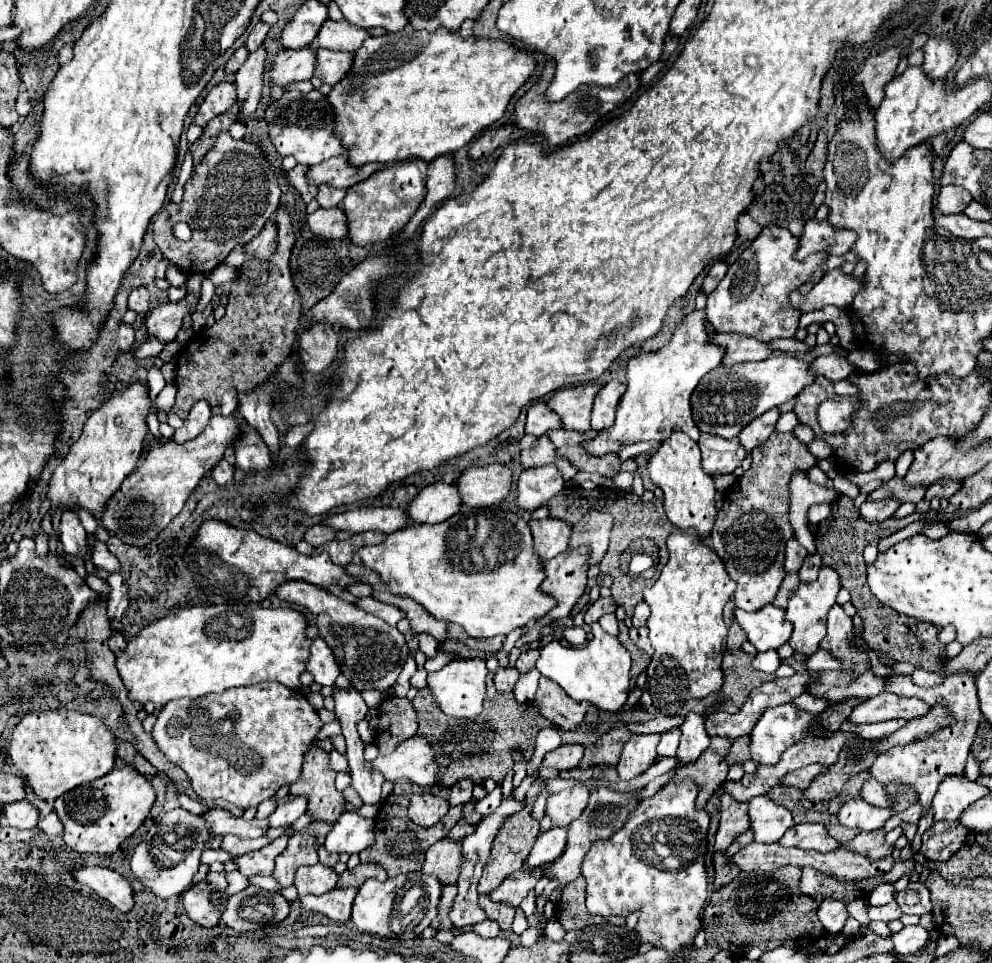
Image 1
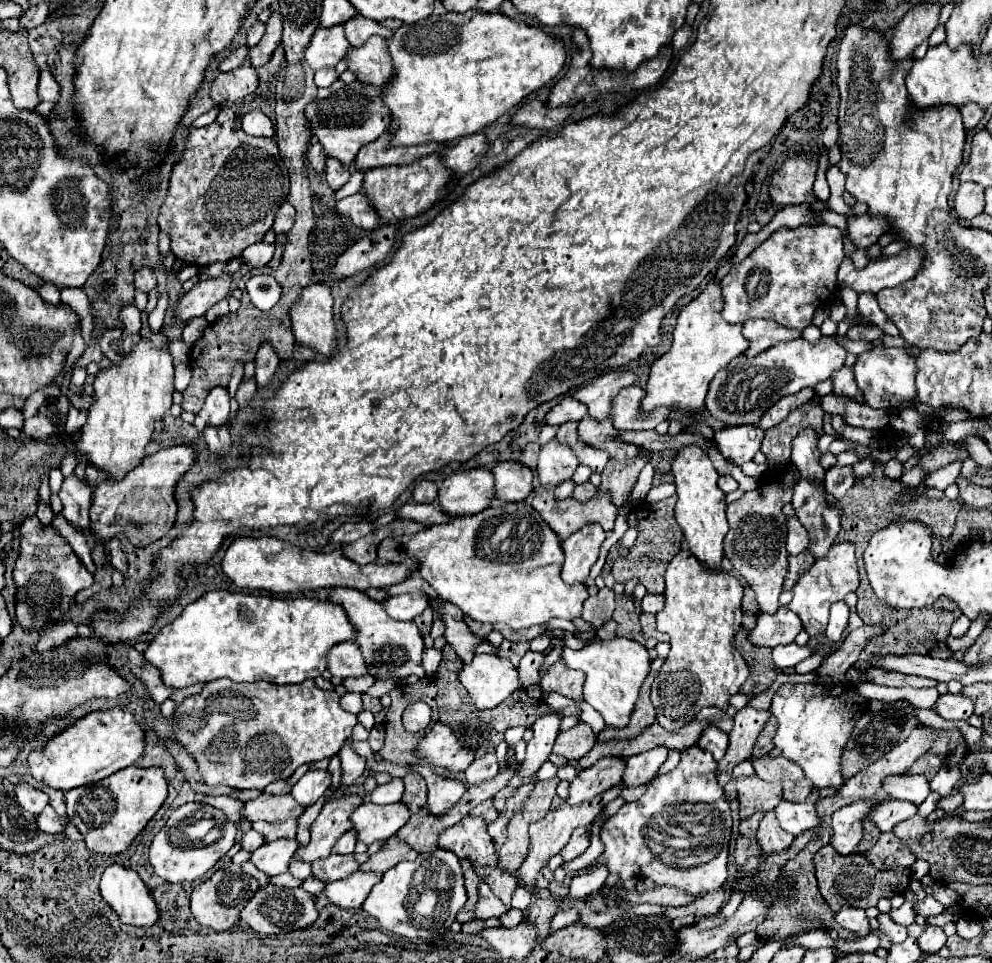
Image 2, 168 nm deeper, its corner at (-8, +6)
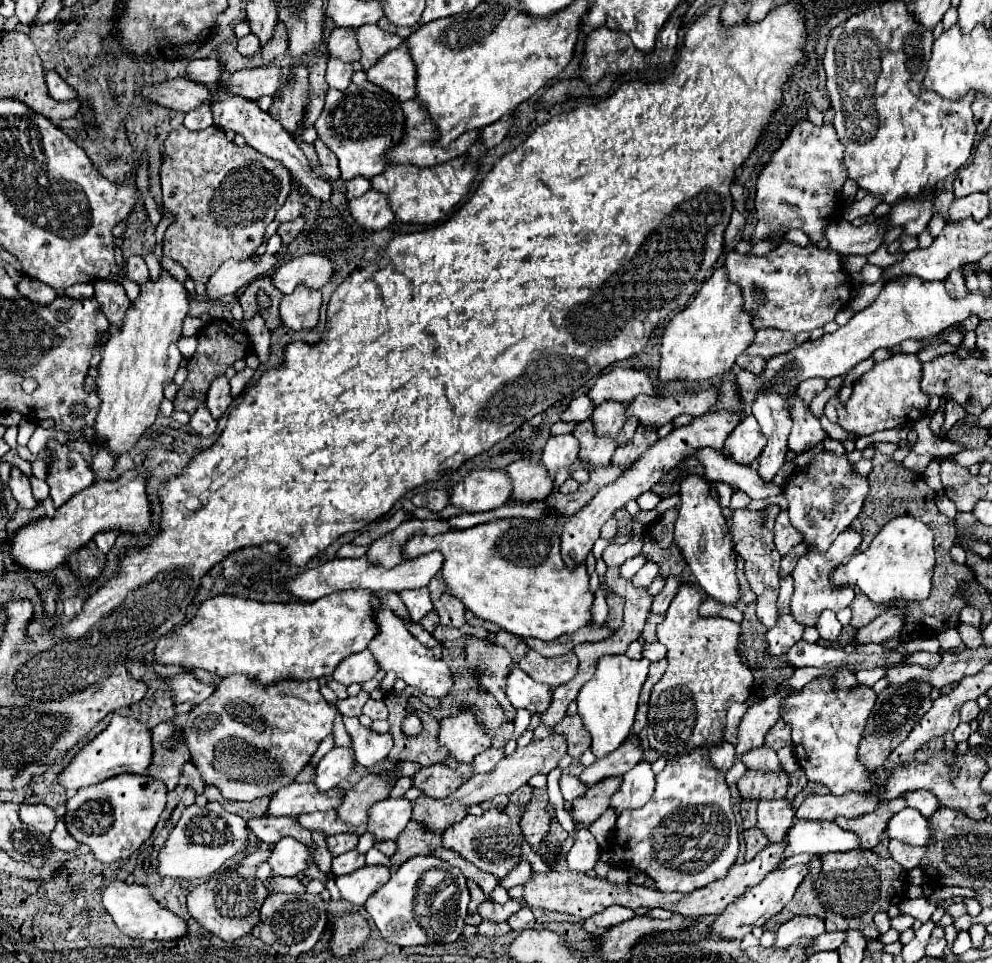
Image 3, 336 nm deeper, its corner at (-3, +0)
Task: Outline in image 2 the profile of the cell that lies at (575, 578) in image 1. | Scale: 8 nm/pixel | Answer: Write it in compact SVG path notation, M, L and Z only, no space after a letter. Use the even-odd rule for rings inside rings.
M587 523L579 531L575 531L571 537L563 541L565 551L565 563L561 571L561 579L565 583L577 583L585 581L589 577L589 569L599 557L599 547L605 541L605 531L599 527L599 523Z

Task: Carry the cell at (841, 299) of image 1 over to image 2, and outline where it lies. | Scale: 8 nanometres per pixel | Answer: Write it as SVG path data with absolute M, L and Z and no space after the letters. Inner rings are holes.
M907 247L897 255L881 255L871 259L865 269L855 269L851 259L845 259L839 267L839 287L879 293L885 287L897 287L907 279L913 279L923 267L923 251L919 247Z

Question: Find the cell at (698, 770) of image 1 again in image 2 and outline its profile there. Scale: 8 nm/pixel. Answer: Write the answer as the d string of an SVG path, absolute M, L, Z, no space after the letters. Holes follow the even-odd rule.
M751 705L737 711L733 731L729 733L727 755L719 761L717 767L717 779L721 787L725 787L727 781L731 779L731 771L735 765L751 759L755 739L759 737L759 731L765 727L769 717L771 717L769 709L755 709Z

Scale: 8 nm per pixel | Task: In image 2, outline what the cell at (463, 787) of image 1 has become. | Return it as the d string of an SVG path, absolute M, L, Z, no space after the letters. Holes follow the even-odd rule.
M487 753L469 765L469 769L465 771L465 783L477 785L489 781L497 775L497 771L499 771L499 759L495 757L495 753Z

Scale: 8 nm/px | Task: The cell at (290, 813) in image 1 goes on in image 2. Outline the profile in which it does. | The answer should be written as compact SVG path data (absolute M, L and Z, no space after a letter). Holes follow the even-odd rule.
M311 769L293 785L291 795L299 805L307 807L313 805L329 789L329 785L331 785L331 775L327 775L327 771Z

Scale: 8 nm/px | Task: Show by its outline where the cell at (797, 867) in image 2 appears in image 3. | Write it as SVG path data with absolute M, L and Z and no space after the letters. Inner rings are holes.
M812 857L810 863L806 863L806 867L810 869L810 877L806 875L806 879L798 885L794 899L786 905L786 909L782 909L780 915L776 915L772 919L772 929L776 931L778 925L782 925L784 921L788 921L794 915L816 915L816 917L824 917L824 909L818 901L818 895L814 891L814 881L820 873L820 857Z

